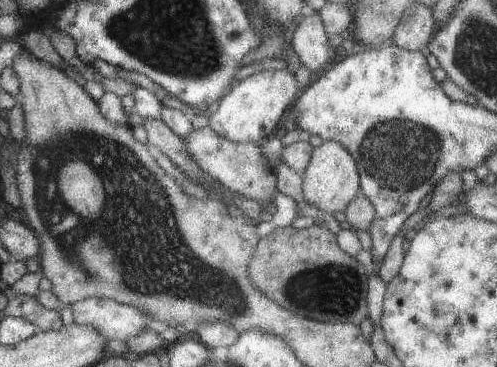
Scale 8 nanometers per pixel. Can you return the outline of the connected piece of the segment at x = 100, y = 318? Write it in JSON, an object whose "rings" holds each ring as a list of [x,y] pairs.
{"rings":[[[89,297],[69,305],[73,321],[93,327],[107,340],[122,340],[139,334],[152,320],[149,316],[108,298]]]}

